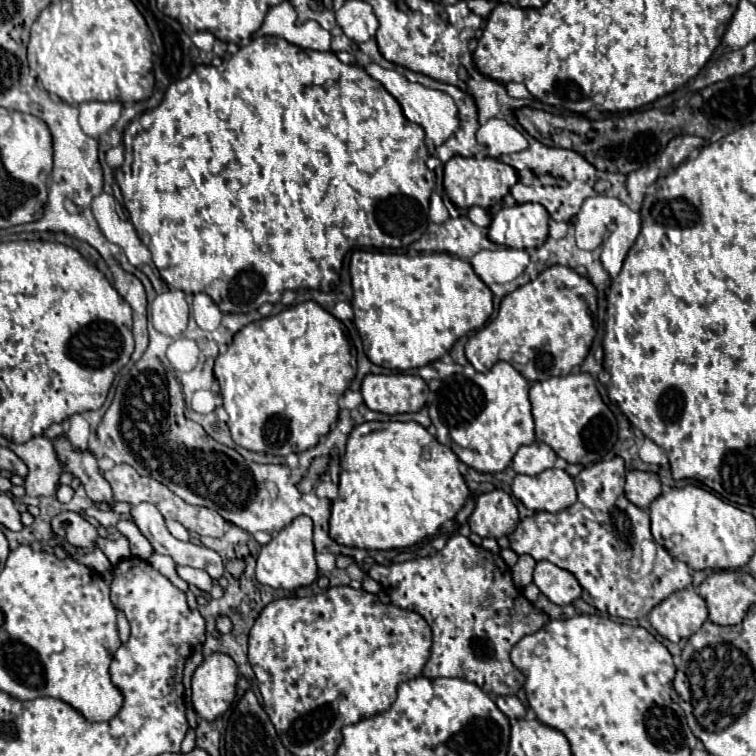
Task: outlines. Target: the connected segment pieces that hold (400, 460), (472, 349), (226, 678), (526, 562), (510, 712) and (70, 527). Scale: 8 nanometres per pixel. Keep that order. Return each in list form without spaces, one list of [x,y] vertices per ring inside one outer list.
[[[415,421],[357,425],[341,463],[339,495],[331,503],[329,537],[359,549],[405,549],[453,519],[469,497],[457,455]]]
[[[551,265],[537,279],[503,297],[497,317],[469,337],[465,357],[481,373],[487,373],[497,361],[507,361],[527,381],[569,375],[589,353],[595,337],[591,314],[596,311],[597,289],[591,281],[577,275],[571,267]]]
[[[213,653],[193,673],[193,709],[207,721],[223,715],[235,699],[237,665],[225,653]]]
[[[521,555],[517,565],[511,567],[511,575],[513,575],[513,583],[517,589],[523,589],[525,585],[531,583],[531,575],[533,575],[533,567],[535,567],[535,559],[529,555]]]
[[[507,695],[507,697],[495,697],[495,703],[497,707],[507,715],[507,717],[515,717],[515,719],[521,719],[525,717],[525,707],[521,705],[521,701],[515,697],[515,695]]]
[[[59,513],[51,521],[51,529],[59,539],[71,543],[73,547],[87,549],[93,547],[97,539],[97,529],[79,513]]]

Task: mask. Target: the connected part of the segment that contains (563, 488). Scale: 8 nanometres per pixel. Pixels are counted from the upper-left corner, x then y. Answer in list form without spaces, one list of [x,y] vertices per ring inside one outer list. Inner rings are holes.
[[[545,469],[539,475],[517,475],[511,483],[513,495],[531,511],[557,513],[575,503],[575,483],[563,469]]]

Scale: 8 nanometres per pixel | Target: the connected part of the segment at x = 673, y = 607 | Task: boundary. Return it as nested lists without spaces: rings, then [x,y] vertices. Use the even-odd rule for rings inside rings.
[[[693,589],[673,593],[649,613],[649,623],[653,625],[653,629],[673,643],[693,635],[705,621],[707,603]]]

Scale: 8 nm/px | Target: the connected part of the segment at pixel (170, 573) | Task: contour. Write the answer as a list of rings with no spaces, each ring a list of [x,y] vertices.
[[[151,553],[151,557],[147,559],[159,573],[163,573],[175,587],[179,587],[181,591],[187,591],[187,583],[177,575],[177,569],[175,569],[175,563],[171,557],[165,557],[165,555],[159,555],[159,553]]]

